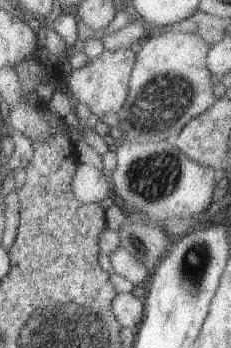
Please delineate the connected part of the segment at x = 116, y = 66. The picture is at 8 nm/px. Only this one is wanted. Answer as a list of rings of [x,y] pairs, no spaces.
[[[135,48],[105,50],[98,58],[90,58],[82,68],[72,69],[68,87],[78,103],[84,103],[93,115],[116,113],[123,105],[129,90],[129,75],[135,62]]]

